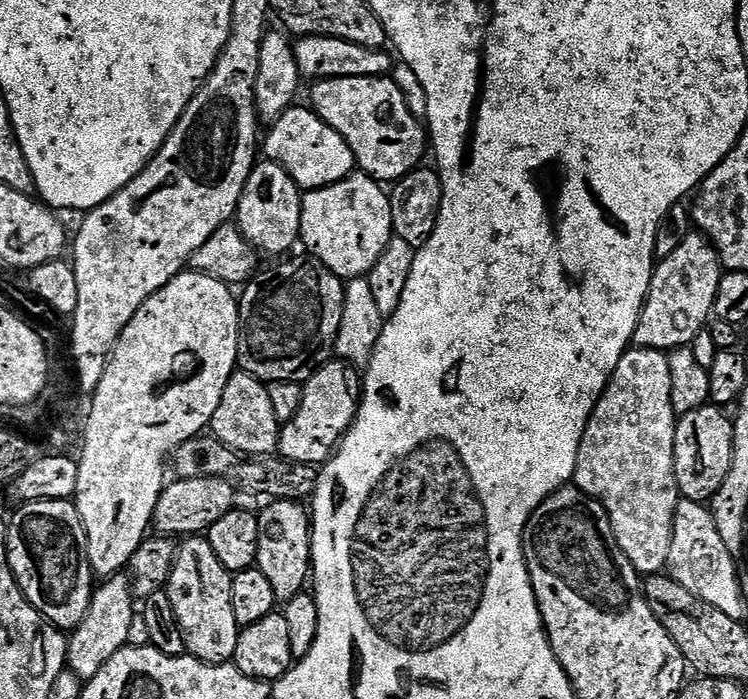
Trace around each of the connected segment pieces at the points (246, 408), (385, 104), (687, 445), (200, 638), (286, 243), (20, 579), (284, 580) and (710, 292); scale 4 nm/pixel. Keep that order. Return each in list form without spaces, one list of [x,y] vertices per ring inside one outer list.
[[[239,370],[233,372],[230,382],[226,384],[226,390],[222,390],[222,402],[218,402],[218,410],[214,410],[214,418],[210,425],[211,435],[245,457],[255,458],[273,455],[279,449],[281,427],[282,422],[274,414],[274,406],[270,403],[268,385],[254,378],[248,372]]]
[[[343,76],[317,80],[311,86],[312,111],[346,138],[363,175],[377,182],[395,182],[423,161],[420,159],[430,144],[425,125],[406,106],[402,90],[388,76]]]
[[[703,406],[681,415],[676,422],[674,438],[674,474],[676,487],[685,500],[711,501],[732,461],[732,420],[723,407]]]
[[[203,535],[189,536],[177,547],[166,591],[174,606],[174,614],[178,614],[178,626],[182,626],[187,655],[203,664],[227,664],[238,650],[242,626],[234,618],[234,605],[230,603],[232,577],[233,573],[218,562],[218,554],[214,554]]]
[[[262,160],[252,169],[237,208],[236,225],[261,253],[285,255],[299,241],[302,190],[276,161]]]
[[[40,500],[21,503],[8,526],[8,565],[22,594],[44,615],[45,620],[61,630],[75,630],[86,618],[92,604],[94,577],[84,549],[86,534],[75,503],[69,500]]]
[[[273,499],[259,509],[255,567],[260,568],[270,586],[274,586],[277,601],[286,601],[297,592],[305,591],[312,570],[312,526],[309,509],[301,501]]]
[[[696,230],[689,231],[682,246],[653,267],[648,296],[636,320],[632,344],[638,348],[656,348],[663,353],[691,345],[695,336],[705,331],[713,315],[721,275],[722,265],[716,248],[707,236]]]

